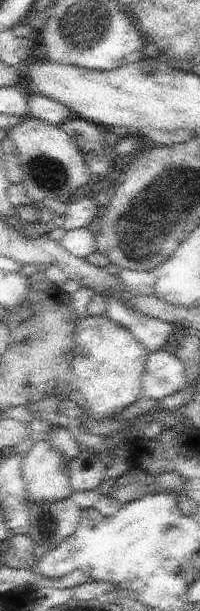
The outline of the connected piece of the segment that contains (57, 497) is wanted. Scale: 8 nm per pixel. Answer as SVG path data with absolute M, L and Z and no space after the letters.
M36 440L22 462L28 497L34 503L58 503L71 497L68 459L48 440Z

